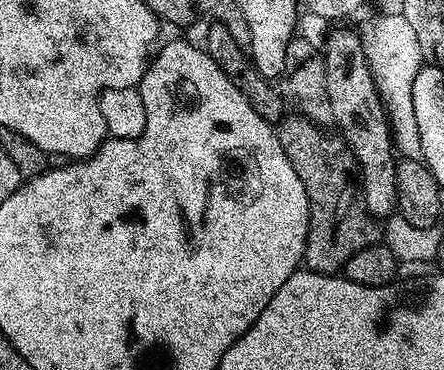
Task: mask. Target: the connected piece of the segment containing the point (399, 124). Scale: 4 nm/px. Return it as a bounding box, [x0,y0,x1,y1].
[365,38,425,159]

